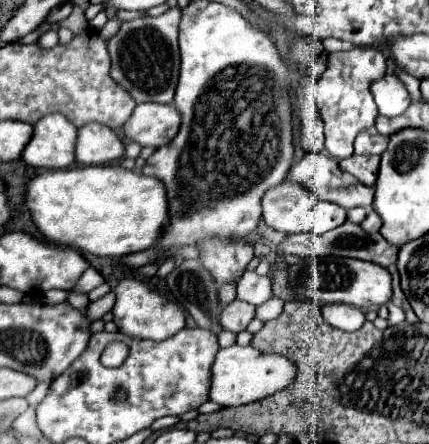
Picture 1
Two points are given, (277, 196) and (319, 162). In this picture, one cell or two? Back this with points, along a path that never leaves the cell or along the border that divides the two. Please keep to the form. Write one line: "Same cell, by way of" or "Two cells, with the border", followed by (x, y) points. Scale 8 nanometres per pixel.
Two cells, with the border (287, 178), (289, 178), (289, 182), (296, 182), (298, 185), (305, 186), (318, 199), (328, 201), (328, 203), (335, 203), (347, 210)

